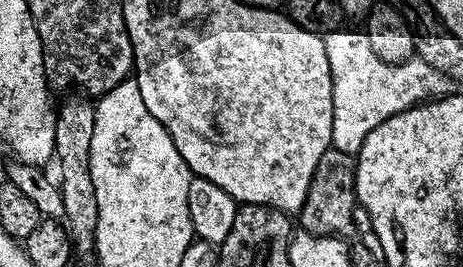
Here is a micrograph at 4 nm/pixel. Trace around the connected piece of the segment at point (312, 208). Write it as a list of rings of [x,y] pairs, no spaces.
[[[334,147],[324,152],[319,163],[316,164],[304,206],[297,215],[297,219],[301,221],[300,228],[317,237],[356,238],[358,236],[355,225],[357,204],[354,177],[356,174],[356,158],[352,154]]]

